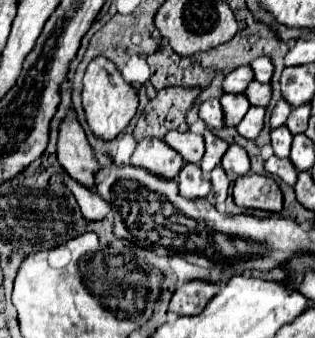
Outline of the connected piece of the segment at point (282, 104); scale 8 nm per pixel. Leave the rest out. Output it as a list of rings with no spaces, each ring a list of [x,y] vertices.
[[[280,99],[280,101],[276,103],[272,115],[270,115],[270,127],[276,129],[276,127],[284,125],[286,119],[288,119],[288,115],[290,115],[290,111],[292,111],[292,105],[288,105],[284,99]]]

